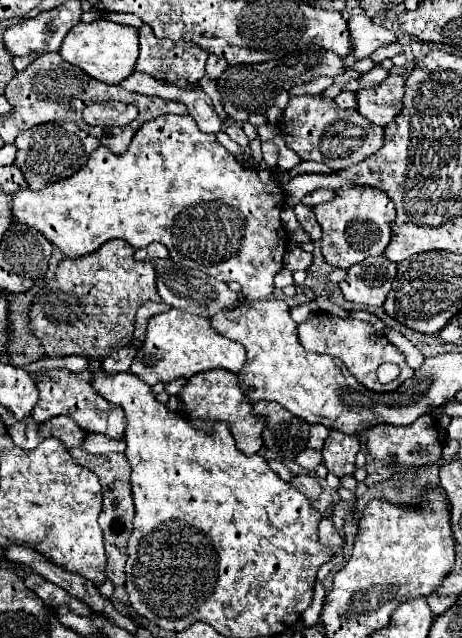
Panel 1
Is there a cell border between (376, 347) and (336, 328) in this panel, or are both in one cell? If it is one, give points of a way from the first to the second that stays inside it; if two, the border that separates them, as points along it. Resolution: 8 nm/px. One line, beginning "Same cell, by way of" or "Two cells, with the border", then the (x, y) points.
Same cell, by way of (368, 346)

